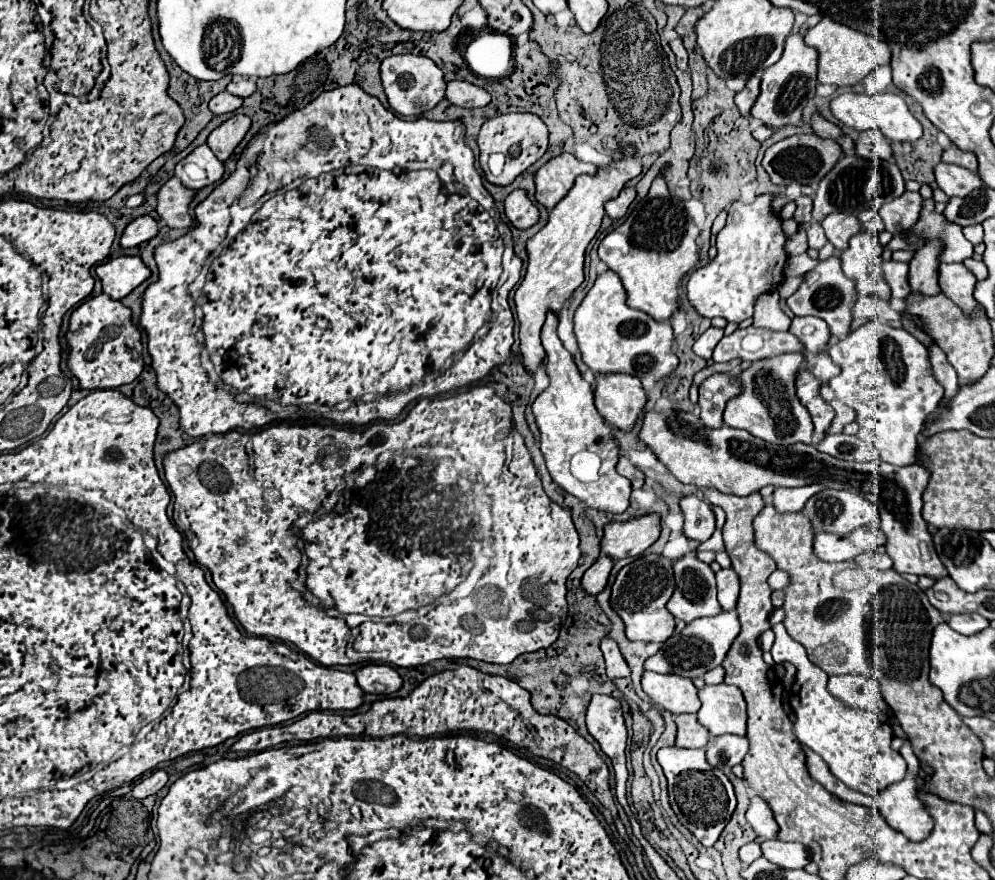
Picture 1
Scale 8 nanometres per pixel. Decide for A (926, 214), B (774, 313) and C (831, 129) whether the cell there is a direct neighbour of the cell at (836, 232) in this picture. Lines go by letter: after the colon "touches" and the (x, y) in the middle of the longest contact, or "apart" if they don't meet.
A: apart
B: apart
C: apart

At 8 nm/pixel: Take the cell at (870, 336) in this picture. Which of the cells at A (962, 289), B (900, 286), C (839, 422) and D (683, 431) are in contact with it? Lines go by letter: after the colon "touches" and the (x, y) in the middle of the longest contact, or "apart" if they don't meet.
A: apart
B: apart
C: touches (846, 404)
D: touches (900, 466)

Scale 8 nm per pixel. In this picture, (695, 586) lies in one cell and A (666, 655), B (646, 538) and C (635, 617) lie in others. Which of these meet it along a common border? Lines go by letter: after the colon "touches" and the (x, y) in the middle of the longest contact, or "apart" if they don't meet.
A: touches (705, 616)
B: apart
C: touches (673, 591)

